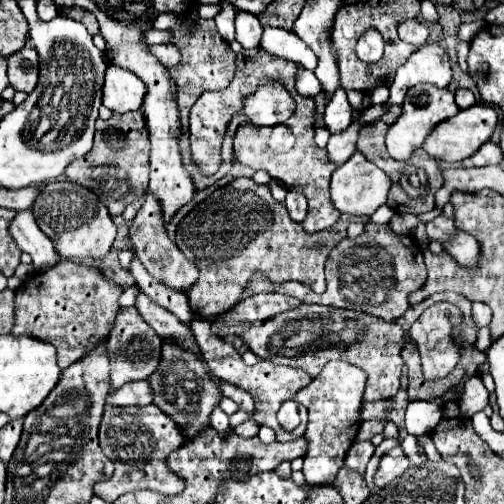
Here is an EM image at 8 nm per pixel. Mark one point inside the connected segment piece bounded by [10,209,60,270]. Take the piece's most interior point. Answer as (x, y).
(28, 236)

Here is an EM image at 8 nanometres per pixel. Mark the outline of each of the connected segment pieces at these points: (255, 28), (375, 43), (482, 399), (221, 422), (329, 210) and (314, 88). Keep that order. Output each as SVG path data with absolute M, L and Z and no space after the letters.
M236 14L236 40L242 44L242 48L258 48L262 36L262 24L254 14Z
M368 30L362 34L362 38L358 40L356 44L356 54L362 62L366 64L372 64L372 62L378 62L382 58L382 52L384 52L384 40L382 36L378 34L378 30Z
M472 376L466 382L464 392L462 392L460 400L458 400L458 406L460 406L460 414L468 416L468 418L488 406L488 390L484 388L480 376Z
M214 408L214 412L212 412L212 426L214 426L214 430L216 430L218 434L228 434L228 430L232 430L230 420L228 420L228 416L222 412L222 408Z
M308 206L308 214L302 220L306 232L320 232L330 228L340 218L340 212L334 206Z
M302 70L300 72L296 86L298 86L298 92L300 94L308 94L308 96L316 96L316 94L324 92L322 86L320 86L320 80L316 78L316 74L314 72L308 72L308 70Z

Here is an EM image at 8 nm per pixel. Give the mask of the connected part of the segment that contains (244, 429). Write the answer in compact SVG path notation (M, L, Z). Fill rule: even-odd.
M246 420L234 428L234 432L242 438L254 438L258 434L258 424L254 420Z

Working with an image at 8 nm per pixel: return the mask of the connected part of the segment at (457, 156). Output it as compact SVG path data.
M476 104L470 106L466 110L460 110L456 116L448 118L446 122L440 122L430 136L424 142L424 150L436 158L436 160L444 160L444 162L462 162L466 158L470 158L484 142L488 142L492 138L492 132L498 124L498 112L492 106L486 104Z

